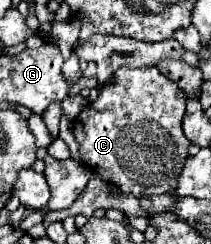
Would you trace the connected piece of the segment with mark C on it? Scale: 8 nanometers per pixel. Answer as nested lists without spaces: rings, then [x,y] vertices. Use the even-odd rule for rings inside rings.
[[[155,66],[115,72],[115,82],[101,88],[95,102],[89,102],[73,122],[73,134],[81,144],[83,162],[105,182],[135,198],[171,194],[187,160],[189,140],[183,134],[181,118],[187,98],[177,84],[171,84]]]

